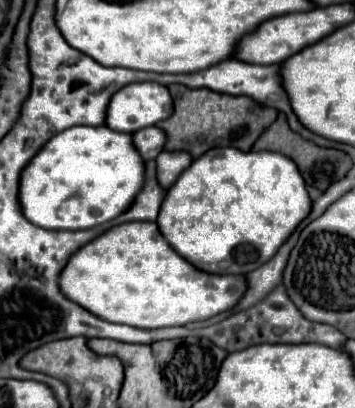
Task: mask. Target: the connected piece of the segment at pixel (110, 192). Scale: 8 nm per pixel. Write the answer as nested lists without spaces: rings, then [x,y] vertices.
[[[72,126],[52,136],[38,154],[20,172],[18,200],[22,214],[28,222],[48,230],[84,230],[110,222],[118,214],[130,208],[138,186],[142,186],[144,162],[138,158],[134,146],[130,146],[130,134],[114,132],[108,126]]]

